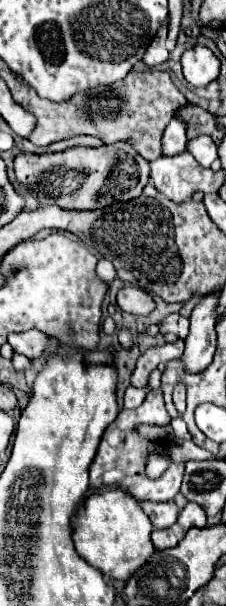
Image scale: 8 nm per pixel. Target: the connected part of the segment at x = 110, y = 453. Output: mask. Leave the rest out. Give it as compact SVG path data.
M154 389L146 395L144 403L138 409L122 409L120 415L116 417L116 421L112 421L108 425L108 429L104 431L102 443L98 447L98 453L94 457L94 463L90 467L90 483L94 489L102 487L102 485L112 485L118 483L122 485L128 493L132 493L138 501L172 501L174 495L180 491L180 483L182 483L182 475L184 475L184 463L170 463L170 467L164 471L164 475L160 475L158 479L150 479L144 469L146 469L146 461L148 455L152 451L158 451L160 445L140 445L140 433L138 427L140 425L168 425L170 423L170 415L164 407L164 399L162 399L162 391Z

